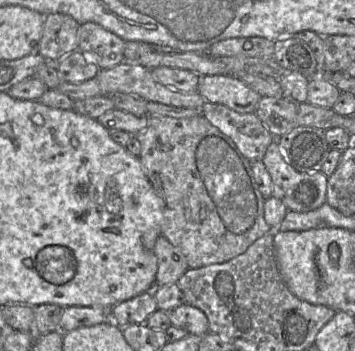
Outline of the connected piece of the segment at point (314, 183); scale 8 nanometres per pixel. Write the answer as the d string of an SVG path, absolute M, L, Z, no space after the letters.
M277 142L268 146L262 161L271 177L272 196L281 200L289 211L309 212L326 202L328 177L321 171L308 174L296 171L285 161Z

